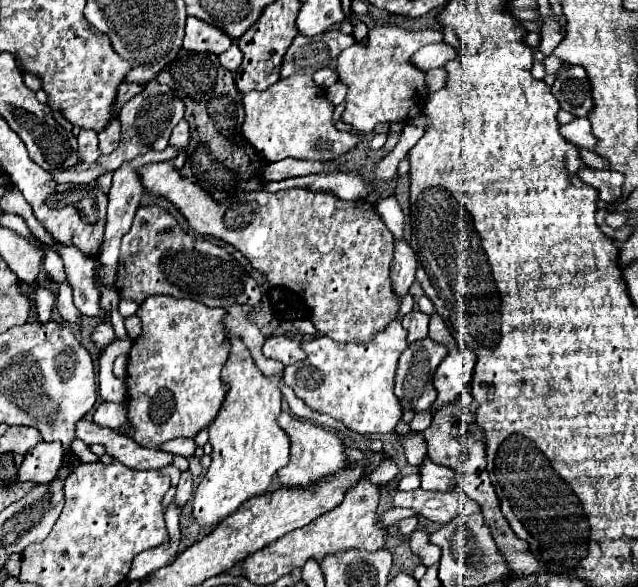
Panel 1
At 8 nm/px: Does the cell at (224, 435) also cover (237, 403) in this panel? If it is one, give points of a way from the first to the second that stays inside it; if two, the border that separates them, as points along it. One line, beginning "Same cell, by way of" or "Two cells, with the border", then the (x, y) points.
Same cell, by way of (229, 419)

